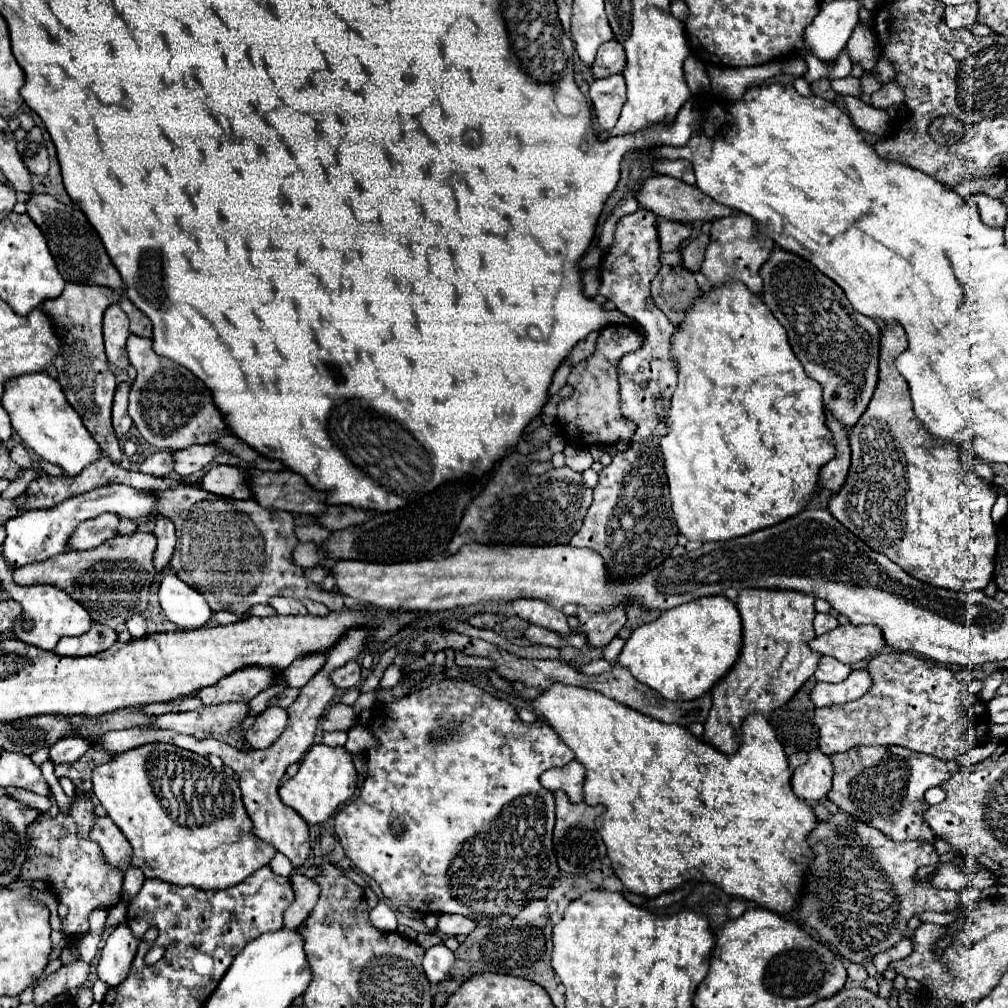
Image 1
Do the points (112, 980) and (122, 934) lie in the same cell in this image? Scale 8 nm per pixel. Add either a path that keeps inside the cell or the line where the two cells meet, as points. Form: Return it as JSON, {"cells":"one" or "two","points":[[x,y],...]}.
{"cells":"one","points":[[110,960]]}

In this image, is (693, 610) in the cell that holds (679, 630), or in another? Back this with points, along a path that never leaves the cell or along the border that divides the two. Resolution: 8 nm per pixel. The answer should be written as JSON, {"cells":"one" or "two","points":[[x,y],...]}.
{"cells":"one","points":[[686,620]]}

